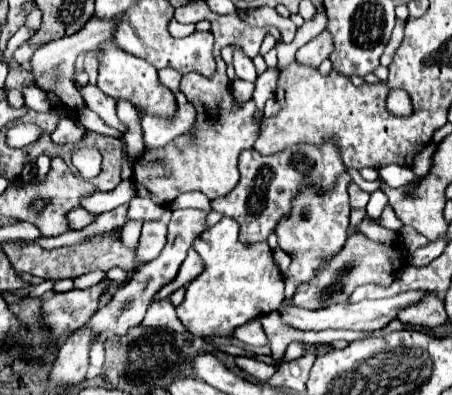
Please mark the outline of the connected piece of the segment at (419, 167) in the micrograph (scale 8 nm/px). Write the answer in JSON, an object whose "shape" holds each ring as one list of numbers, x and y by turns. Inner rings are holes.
{"shape":[[428,144,416,158,414,158,414,164,412,164,412,172,414,174,418,174,418,176,426,176,426,170,428,170,428,160,432,158,432,154,434,154,434,150,436,150,436,144]]}

